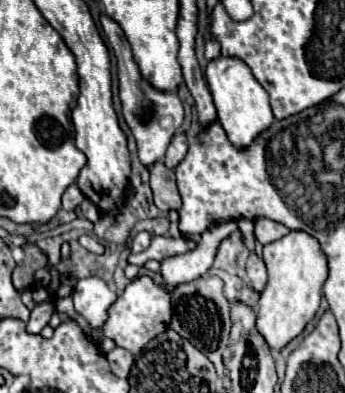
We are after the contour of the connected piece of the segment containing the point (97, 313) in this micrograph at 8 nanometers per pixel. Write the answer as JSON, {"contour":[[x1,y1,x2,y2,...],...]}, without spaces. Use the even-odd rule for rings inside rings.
{"contour":[[87,277,79,279,75,285,75,311,85,317,85,321,91,327,91,339,95,343,101,343,101,327,107,321,109,307,115,303,117,293,99,277]]}

